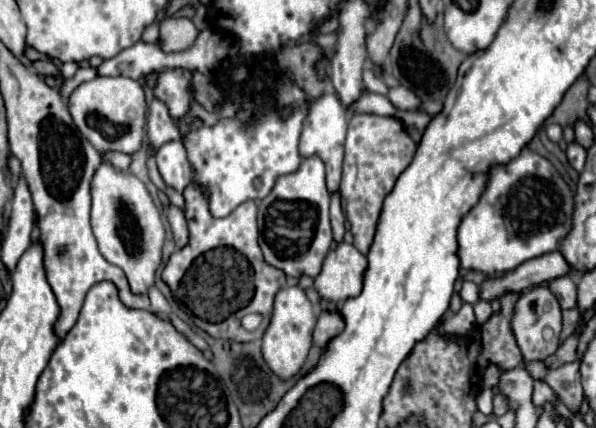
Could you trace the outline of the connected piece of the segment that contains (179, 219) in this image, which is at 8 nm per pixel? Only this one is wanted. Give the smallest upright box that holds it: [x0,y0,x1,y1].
[166,205,190,249]

